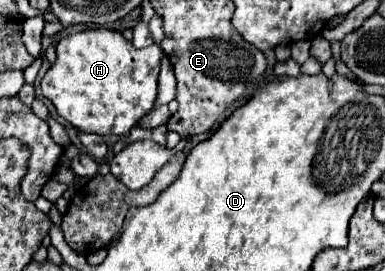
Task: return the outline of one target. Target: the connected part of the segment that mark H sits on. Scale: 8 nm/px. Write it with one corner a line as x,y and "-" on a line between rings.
81,31
57,43
57,61
43,75
41,89
57,113
75,129
121,137
153,109
163,57
159,45
135,49
119,31

